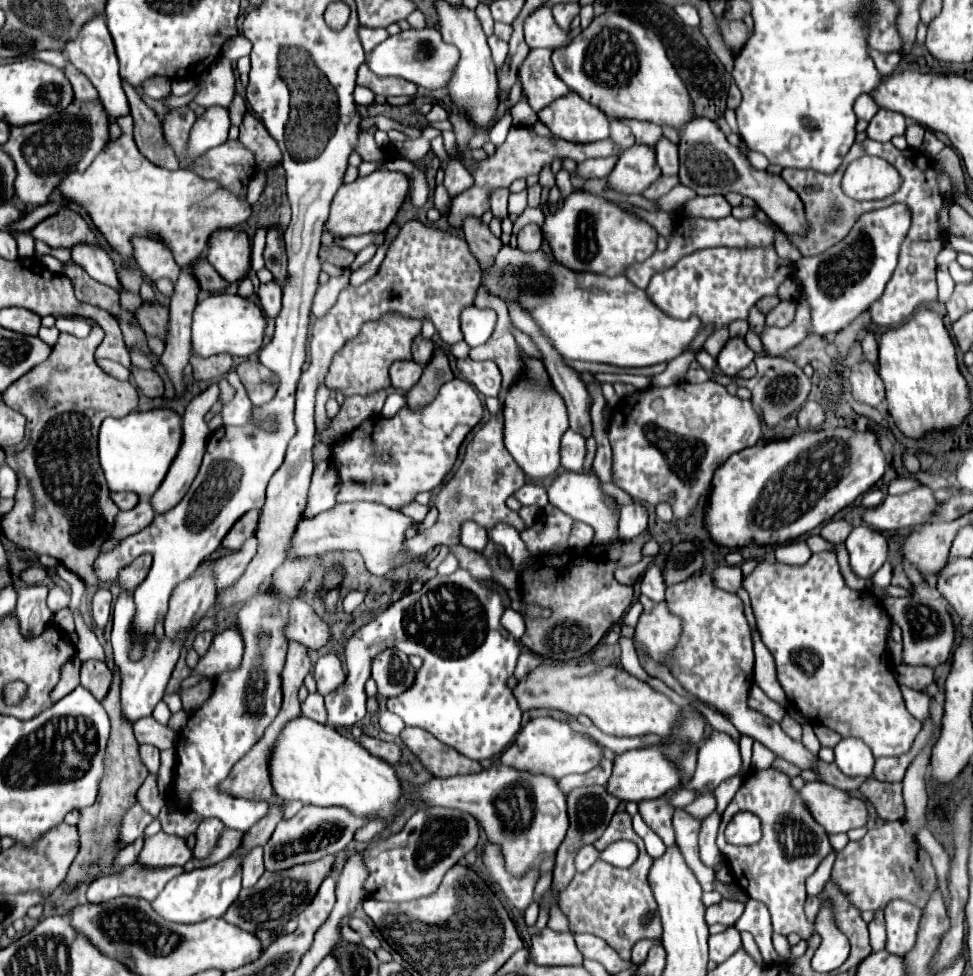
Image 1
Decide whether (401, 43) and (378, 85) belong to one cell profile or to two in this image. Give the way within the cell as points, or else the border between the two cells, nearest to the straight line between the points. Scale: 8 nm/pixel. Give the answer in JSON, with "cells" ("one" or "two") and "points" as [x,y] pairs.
{"cells":"two","points":[[365,63],[368,65],[368,68],[375,75],[381,77],[404,78],[404,80],[409,80],[410,82],[413,82],[419,89]]}

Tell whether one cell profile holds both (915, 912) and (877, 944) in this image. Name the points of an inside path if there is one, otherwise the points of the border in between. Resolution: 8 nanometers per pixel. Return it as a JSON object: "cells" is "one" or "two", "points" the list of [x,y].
{"cells":"two","points":[[885,907],[885,927],[887,932],[885,949]]}

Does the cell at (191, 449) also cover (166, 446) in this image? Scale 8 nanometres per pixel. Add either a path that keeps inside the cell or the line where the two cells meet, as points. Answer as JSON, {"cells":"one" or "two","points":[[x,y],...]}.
{"cells":"two","points":[[151,497],[162,485],[180,449],[182,443],[181,416]]}

